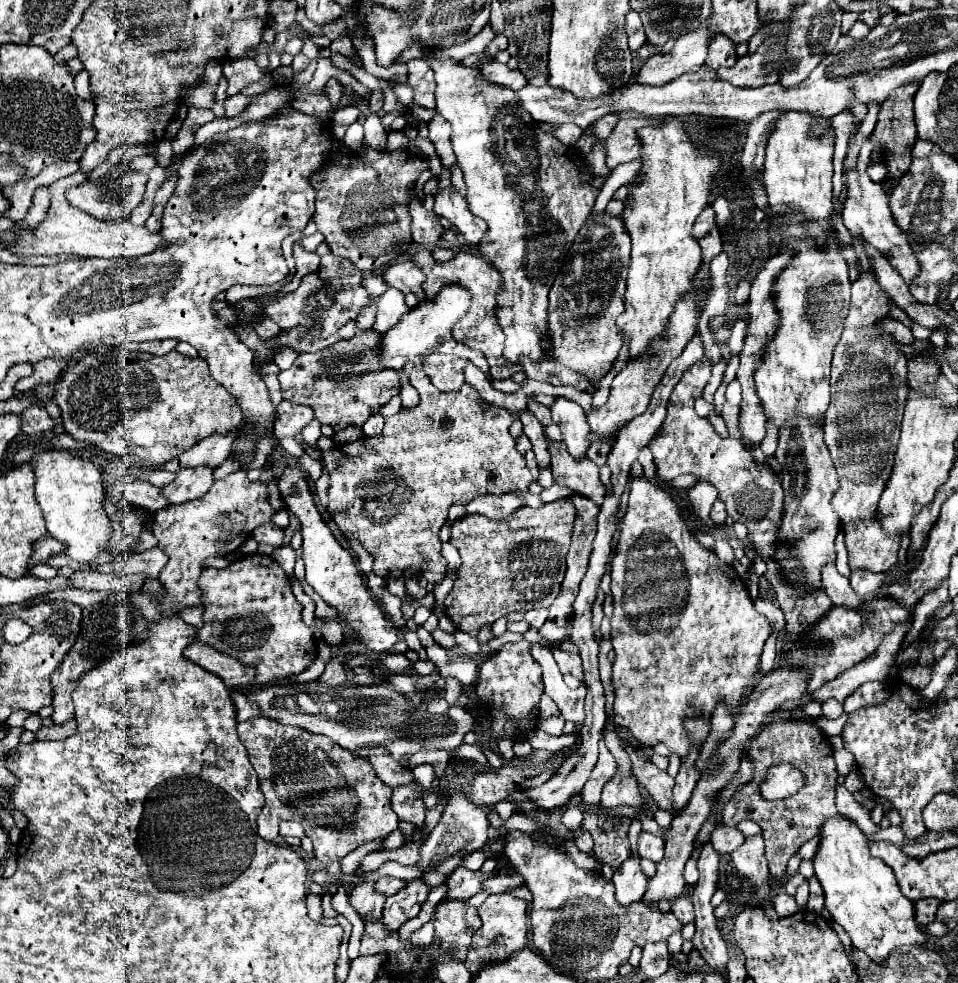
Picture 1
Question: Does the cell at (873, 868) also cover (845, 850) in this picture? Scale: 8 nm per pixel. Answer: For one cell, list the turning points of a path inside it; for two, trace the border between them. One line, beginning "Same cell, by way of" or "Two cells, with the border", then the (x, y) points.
Same cell, by way of (844, 843)

